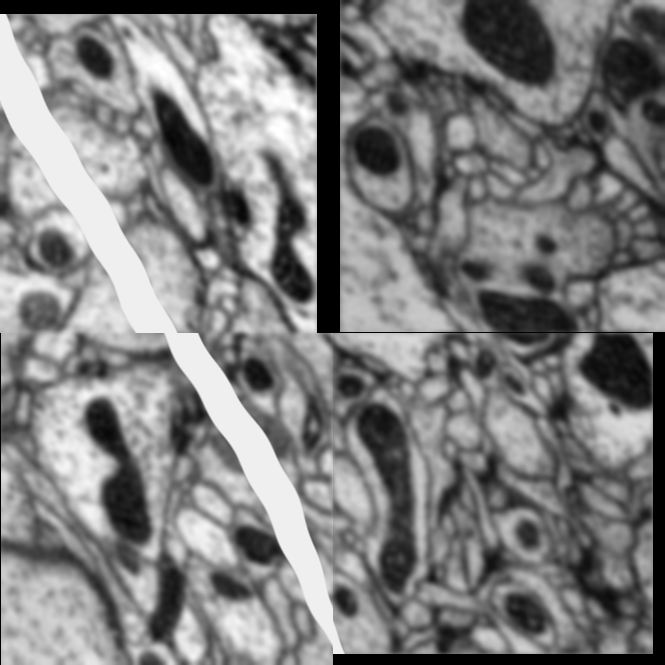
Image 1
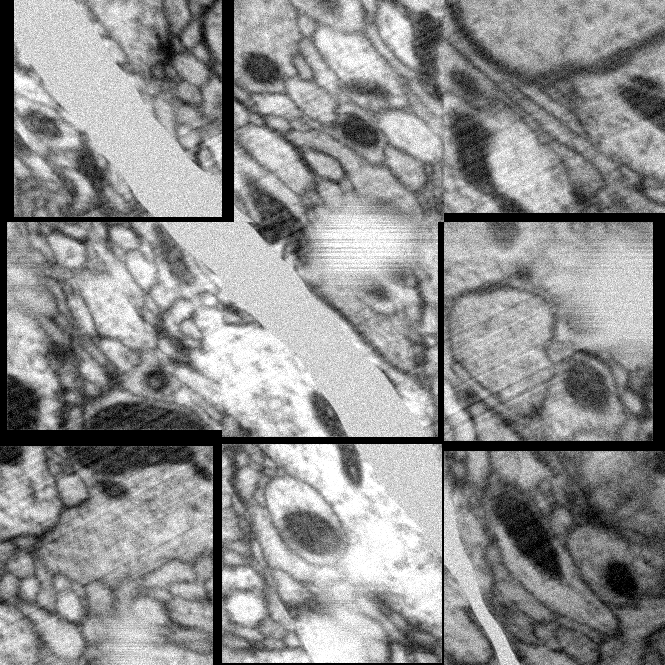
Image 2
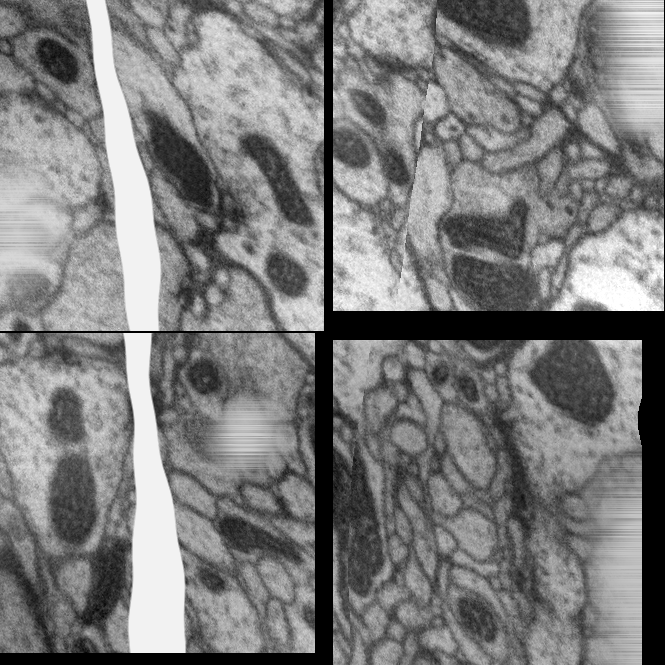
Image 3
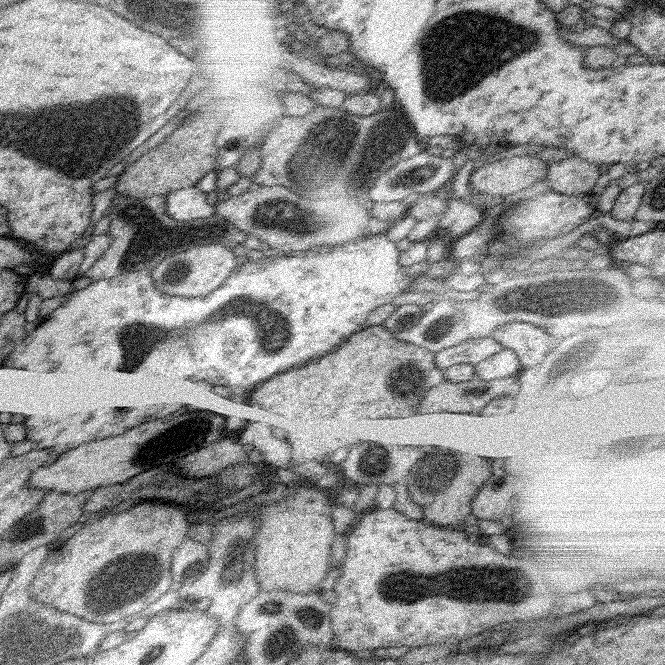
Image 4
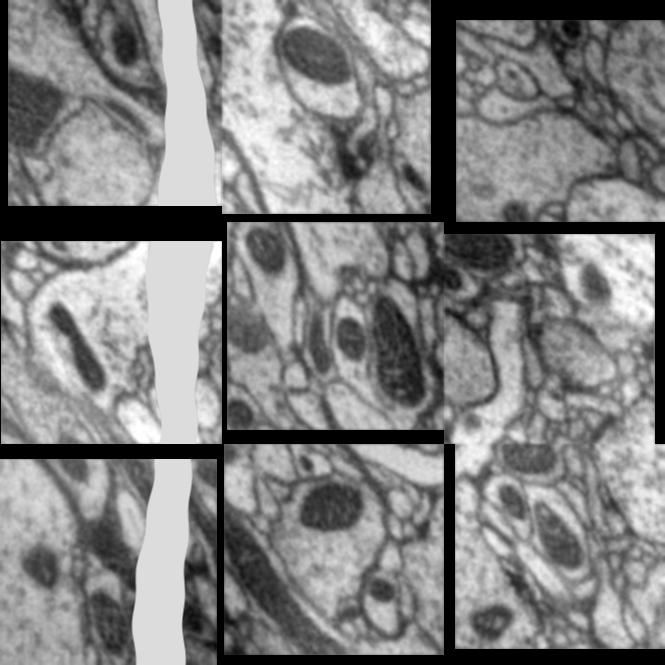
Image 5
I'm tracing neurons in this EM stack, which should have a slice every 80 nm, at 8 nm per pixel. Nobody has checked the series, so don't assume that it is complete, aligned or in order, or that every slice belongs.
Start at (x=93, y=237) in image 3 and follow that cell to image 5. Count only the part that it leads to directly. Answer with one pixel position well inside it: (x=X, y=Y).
(x=102, y=178)

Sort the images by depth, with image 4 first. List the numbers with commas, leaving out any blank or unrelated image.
4, 3, 1, 2, 5

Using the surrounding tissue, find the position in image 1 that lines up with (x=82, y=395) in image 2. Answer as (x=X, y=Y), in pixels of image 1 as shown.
(x=552, y=359)

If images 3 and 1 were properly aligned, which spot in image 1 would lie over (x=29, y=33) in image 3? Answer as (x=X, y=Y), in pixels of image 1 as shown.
(x=71, y=34)

